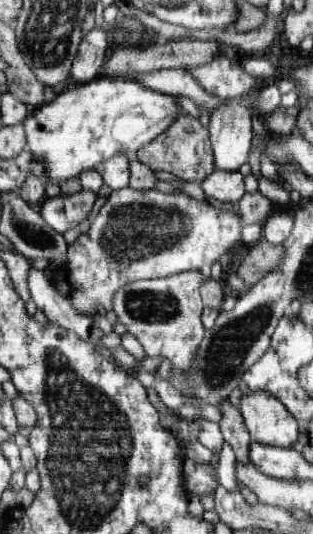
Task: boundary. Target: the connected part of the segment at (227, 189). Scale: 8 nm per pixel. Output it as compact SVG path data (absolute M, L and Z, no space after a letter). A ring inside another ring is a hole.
M215 169L204 179L201 187L205 195L236 204L246 192L244 190L244 178L239 172L230 173L230 171Z

